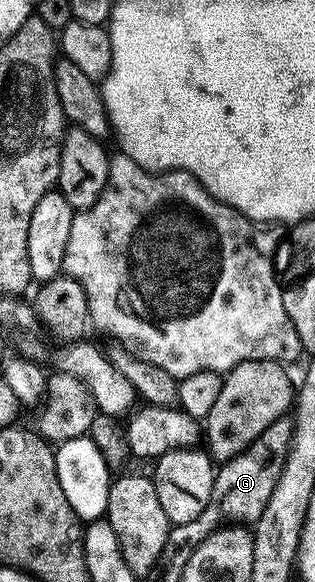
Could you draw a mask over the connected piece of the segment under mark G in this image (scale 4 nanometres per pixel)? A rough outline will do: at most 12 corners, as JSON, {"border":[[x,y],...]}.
{"border":[[261,435],[215,473],[211,503],[167,536],[173,559],[228,516],[249,526],[261,518],[278,445]]}

